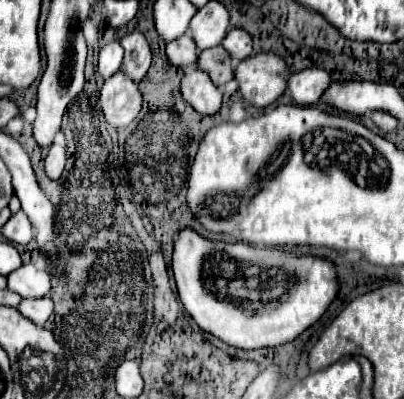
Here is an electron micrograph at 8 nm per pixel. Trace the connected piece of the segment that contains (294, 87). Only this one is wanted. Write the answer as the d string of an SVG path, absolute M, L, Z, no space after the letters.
M309 67L289 77L287 89L297 105L315 105L323 97L323 91L331 83L331 77L321 67Z

